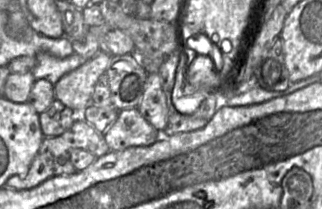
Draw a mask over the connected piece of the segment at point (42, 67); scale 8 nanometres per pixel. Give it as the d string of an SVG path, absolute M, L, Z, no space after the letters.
M39 52L36 54L37 64L31 70L35 79L46 79L53 85L60 80L65 74L78 68L88 59L73 53L64 58L58 58L47 52Z

